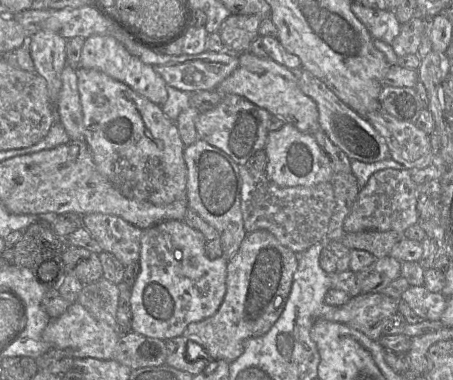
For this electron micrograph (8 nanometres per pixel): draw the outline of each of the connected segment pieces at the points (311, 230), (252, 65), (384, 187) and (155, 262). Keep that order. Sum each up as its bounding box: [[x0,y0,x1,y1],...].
[[239,162,336,255],[216,51,320,134],[344,169,420,234],[130,220,228,340]]

